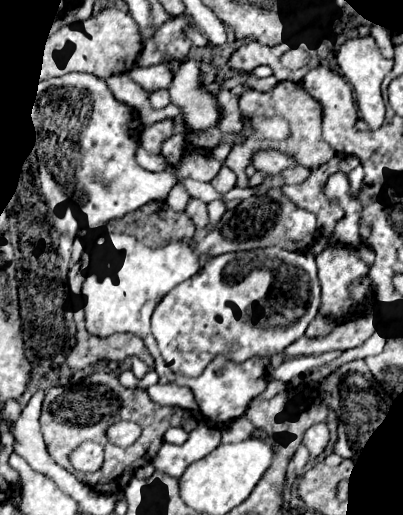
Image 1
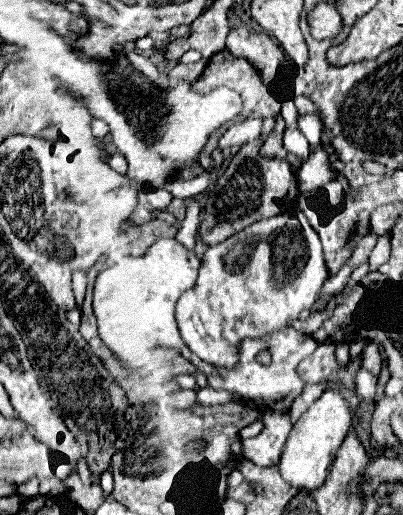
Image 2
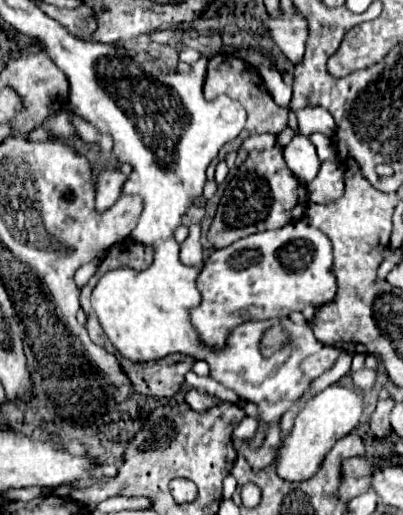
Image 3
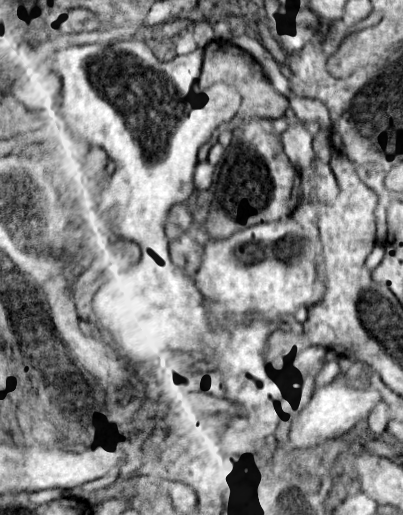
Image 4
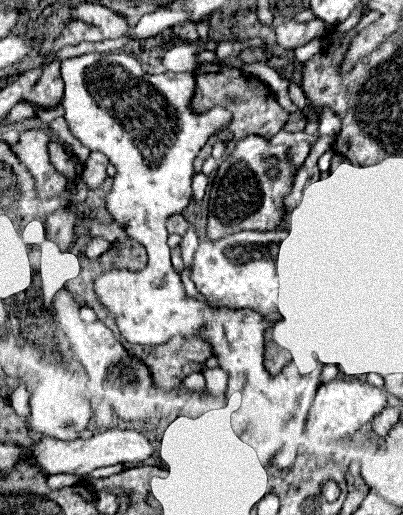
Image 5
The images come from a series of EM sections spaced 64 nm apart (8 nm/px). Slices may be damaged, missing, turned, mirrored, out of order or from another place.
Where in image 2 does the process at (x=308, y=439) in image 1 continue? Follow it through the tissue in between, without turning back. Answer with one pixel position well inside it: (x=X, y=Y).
(x=372, y=358)

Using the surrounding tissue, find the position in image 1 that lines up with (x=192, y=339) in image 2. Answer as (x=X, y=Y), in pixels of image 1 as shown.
(x=164, y=333)

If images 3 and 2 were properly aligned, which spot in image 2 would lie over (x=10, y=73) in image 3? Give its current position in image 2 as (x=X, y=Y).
(x=6, y=83)

